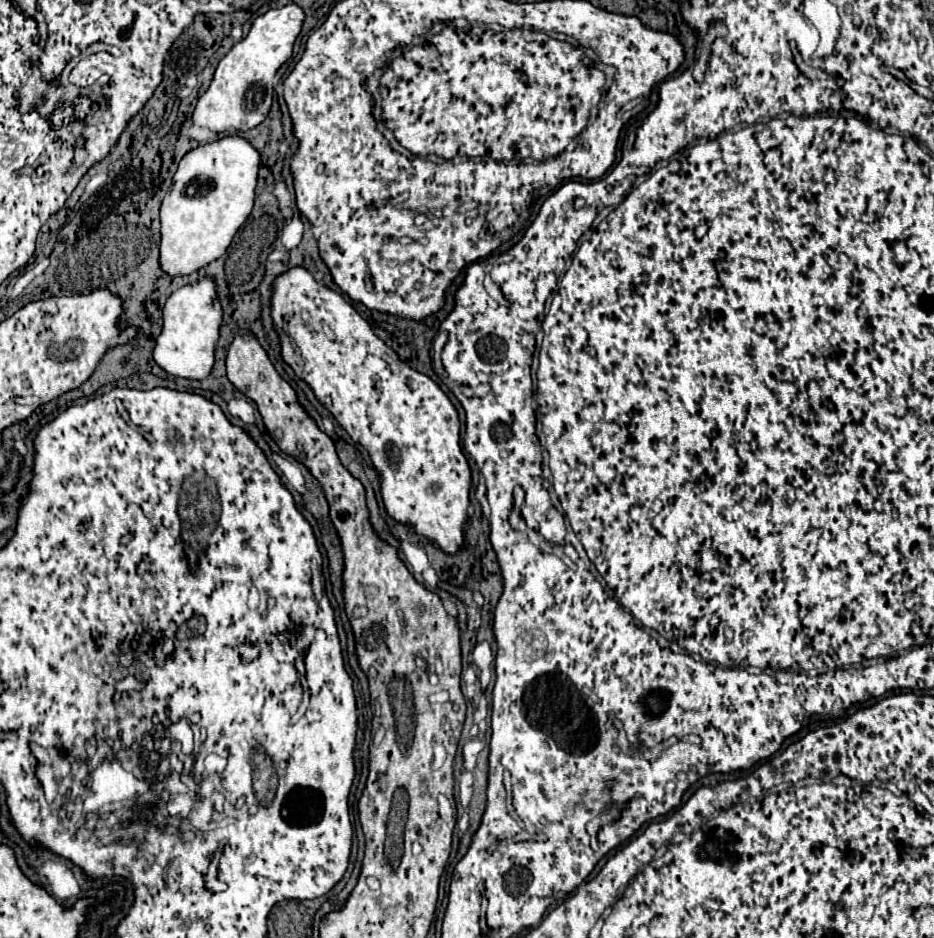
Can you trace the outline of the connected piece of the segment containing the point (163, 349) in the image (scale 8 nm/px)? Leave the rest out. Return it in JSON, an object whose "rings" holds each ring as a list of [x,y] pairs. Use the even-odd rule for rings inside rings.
{"rings":[[[211,277],[199,279],[195,285],[183,285],[167,299],[163,307],[163,331],[155,343],[155,363],[167,373],[185,379],[205,379],[213,367],[215,343],[223,321],[223,309],[217,297],[217,287]]]}

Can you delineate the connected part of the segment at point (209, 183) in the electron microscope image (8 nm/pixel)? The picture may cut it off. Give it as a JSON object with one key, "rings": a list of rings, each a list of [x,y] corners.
{"rings":[[[229,135],[219,141],[199,145],[185,153],[177,173],[173,175],[173,185],[169,187],[161,203],[161,269],[165,273],[169,273],[171,277],[195,273],[197,269],[219,259],[227,251],[235,233],[253,209],[259,165],[259,151],[247,139],[237,135]]]}

